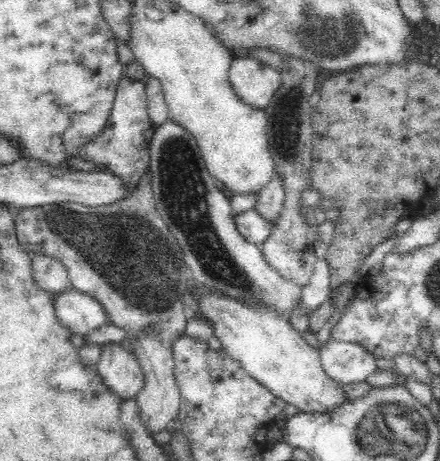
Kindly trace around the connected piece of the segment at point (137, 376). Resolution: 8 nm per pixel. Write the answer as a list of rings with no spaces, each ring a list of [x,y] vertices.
[[[121,343],[101,344],[101,354],[93,370],[102,378],[104,384],[122,399],[134,399],[138,391],[144,386],[144,372],[136,355],[128,349],[124,349]]]

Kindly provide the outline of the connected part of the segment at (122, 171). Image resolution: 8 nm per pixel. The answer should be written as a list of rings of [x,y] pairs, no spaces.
[[[123,76],[116,87],[113,105],[103,131],[95,139],[89,140],[85,145],[80,145],[77,150],[77,155],[82,160],[94,162],[101,167],[101,170],[108,170],[119,176],[127,190],[134,190],[138,186],[150,160],[148,140],[157,125],[150,119],[147,106],[148,98],[144,80],[136,81]]]

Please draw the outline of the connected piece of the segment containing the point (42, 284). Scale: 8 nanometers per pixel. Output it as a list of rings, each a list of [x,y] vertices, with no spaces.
[[[46,254],[31,255],[31,260],[34,281],[42,290],[58,296],[71,286],[67,269],[60,260],[55,260]]]

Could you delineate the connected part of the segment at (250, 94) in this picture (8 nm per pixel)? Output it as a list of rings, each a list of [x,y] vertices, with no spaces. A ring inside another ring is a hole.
[[[236,56],[228,70],[228,80],[244,104],[263,110],[272,100],[274,90],[280,88],[282,77],[256,58]]]

